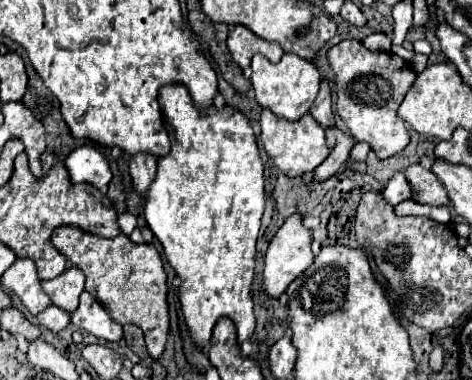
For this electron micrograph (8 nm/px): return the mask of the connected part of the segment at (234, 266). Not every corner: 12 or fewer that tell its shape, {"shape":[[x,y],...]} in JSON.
{"shape":[[163,86],[145,220],[193,344],[255,330],[265,206],[249,120]]}

